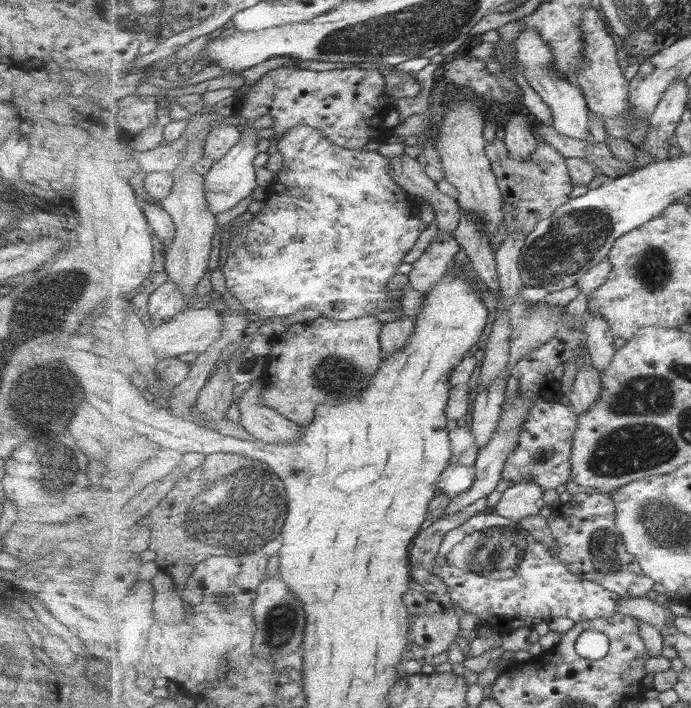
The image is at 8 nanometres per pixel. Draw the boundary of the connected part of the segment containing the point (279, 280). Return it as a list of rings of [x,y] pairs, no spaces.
[[[297,126],[283,134],[283,138],[277,144],[277,151],[285,157],[283,163],[285,168],[279,170],[274,175],[274,180],[266,189],[266,198],[264,199],[263,209],[254,214],[253,220],[243,224],[241,227],[235,227],[230,231],[229,248],[227,260],[222,268],[226,278],[226,287],[231,294],[241,302],[242,306],[255,313],[260,319],[271,318],[271,316],[291,316],[295,312],[319,312],[319,314],[335,320],[353,320],[369,315],[376,315],[381,311],[389,311],[393,304],[401,305],[402,298],[393,298],[389,296],[387,282],[391,276],[397,274],[397,268],[403,263],[403,258],[419,240],[419,234],[427,228],[425,222],[421,220],[421,208],[419,202],[413,198],[413,195],[403,190],[393,178],[391,170],[391,158],[382,156],[377,151],[367,151],[363,149],[351,150],[339,144],[333,144],[321,130],[313,126]]]

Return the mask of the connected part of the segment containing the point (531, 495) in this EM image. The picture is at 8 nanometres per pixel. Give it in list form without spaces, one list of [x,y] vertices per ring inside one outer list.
[[[521,482],[504,491],[494,511],[515,523],[519,519],[536,517],[546,506],[543,502],[543,489],[535,482]]]

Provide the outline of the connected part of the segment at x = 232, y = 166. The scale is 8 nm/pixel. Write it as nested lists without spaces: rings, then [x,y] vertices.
[[[253,130],[241,135],[240,141],[229,151],[229,154],[223,155],[217,163],[214,163],[211,170],[205,178],[205,194],[209,201],[209,209],[213,213],[227,212],[247,196],[251,196],[257,188],[257,170],[255,170],[255,158],[259,154],[259,142],[261,136]]]

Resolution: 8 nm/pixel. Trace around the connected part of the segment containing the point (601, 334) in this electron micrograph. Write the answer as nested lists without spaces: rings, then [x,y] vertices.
[[[592,312],[585,315],[585,324],[587,346],[591,350],[591,364],[603,374],[617,353],[617,348],[613,344],[614,334],[609,328],[609,321],[601,313]]]

